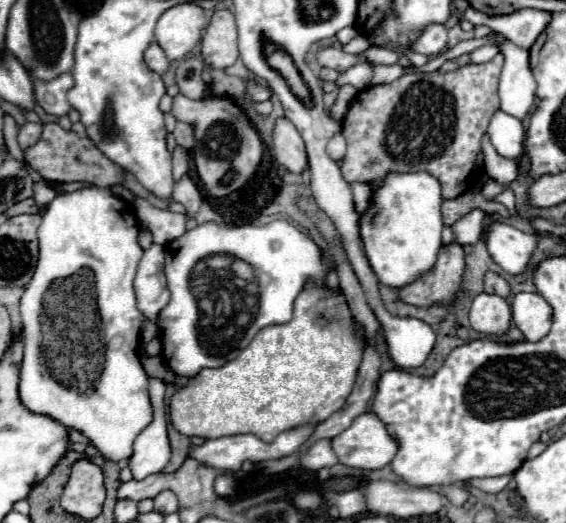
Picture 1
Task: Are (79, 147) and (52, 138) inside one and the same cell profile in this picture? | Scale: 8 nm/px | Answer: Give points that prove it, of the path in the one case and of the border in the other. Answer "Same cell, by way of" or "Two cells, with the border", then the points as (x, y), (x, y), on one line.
Same cell, by way of (67, 139)

